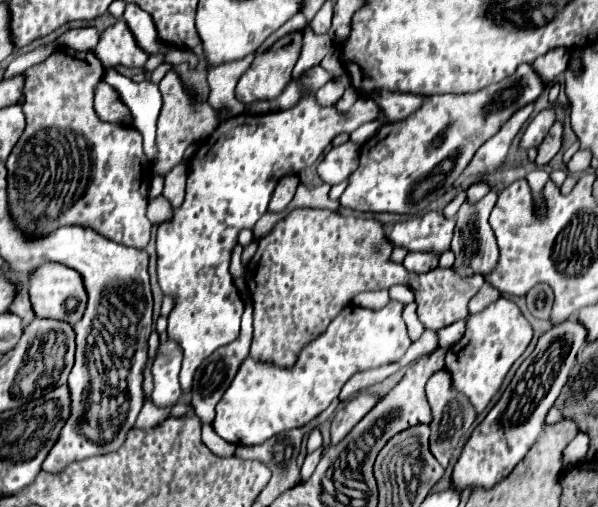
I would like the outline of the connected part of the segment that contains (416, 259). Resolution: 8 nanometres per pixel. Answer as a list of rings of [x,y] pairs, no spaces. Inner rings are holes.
[[[410,252],[406,254],[402,264],[410,272],[428,272],[438,266],[438,256],[430,252]]]

